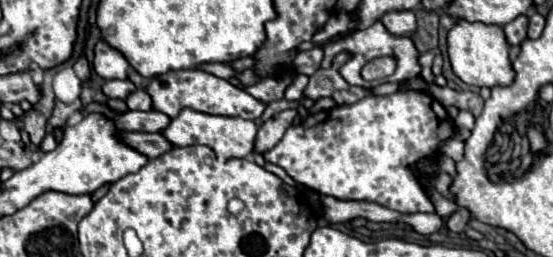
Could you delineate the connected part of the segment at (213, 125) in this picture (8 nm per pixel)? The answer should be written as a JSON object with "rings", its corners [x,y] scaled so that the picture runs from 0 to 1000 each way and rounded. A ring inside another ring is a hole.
{"rings":[[[333,420],[293,514],[315,568],[351,568],[351,560],[369,560],[380,568],[394,623],[416,623],[416,615],[445,615],[459,584],[459,545],[463,545],[463,482],[456,467],[441,459],[420,459],[420,451],[380,451],[369,436],[354,436],[344,420]]]}

